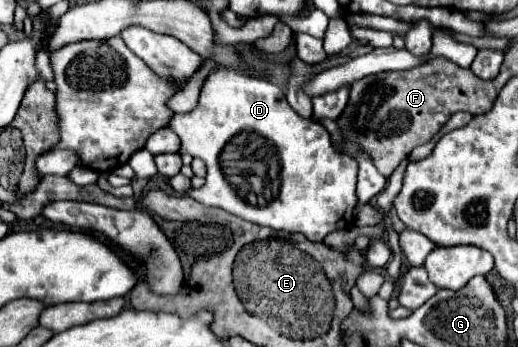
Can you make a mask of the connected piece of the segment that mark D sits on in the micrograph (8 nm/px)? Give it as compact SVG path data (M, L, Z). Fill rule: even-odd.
M216 69L206 77L198 105L190 113L176 113L170 129L180 137L182 153L200 157L206 163L206 183L188 193L198 203L220 207L244 221L276 231L302 233L310 241L322 241L328 233L354 223L358 163L348 155L338 155L330 133L320 123L300 117L274 83L234 69Z

